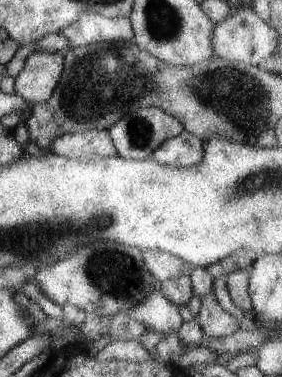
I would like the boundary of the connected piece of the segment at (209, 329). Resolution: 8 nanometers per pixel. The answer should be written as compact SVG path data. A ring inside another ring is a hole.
M214 293L203 295L197 321L206 337L226 337L240 329L239 321L219 305Z

